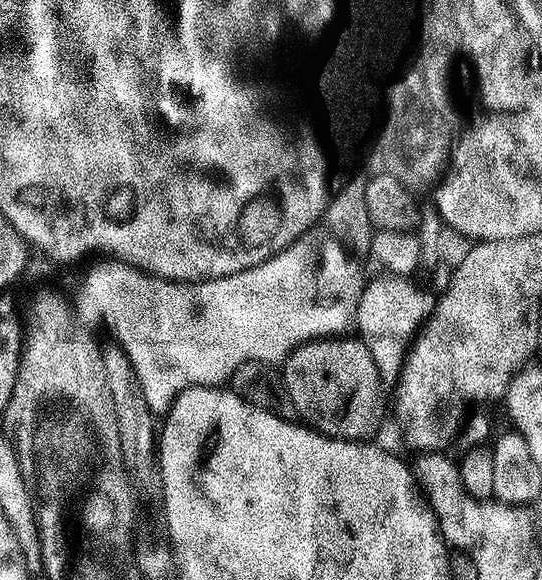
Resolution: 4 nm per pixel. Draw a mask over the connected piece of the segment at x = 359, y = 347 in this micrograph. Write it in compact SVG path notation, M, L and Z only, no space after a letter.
M330 338L327 340L313 340L312 343L305 344L304 346L302 346L302 348L297 348L295 351L293 351L293 353L290 354L288 360L284 361L283 364L283 369L285 368L285 392L286 392L286 393L284 392L284 395L287 397L287 400L288 400L287 395L289 395L289 400L291 403L293 403L294 410L297 411L298 414L302 416L302 417L301 416L298 417L300 417L300 419L304 421L304 423L308 425L308 427L320 432L321 435L331 436L333 437L334 440L360 440L362 442L365 442L368 441L370 438L373 438L373 435L375 435L377 432L377 427L379 427L381 424L381 419L383 419L384 416L387 416L387 396L386 393L385 396L383 393L381 393L381 387L383 387L383 381L381 375L379 374L379 370L375 366L375 362L371 358L371 354L367 350L367 346L360 339L357 338L354 338L354 340L345 340L345 339L349 339L349 338Z

